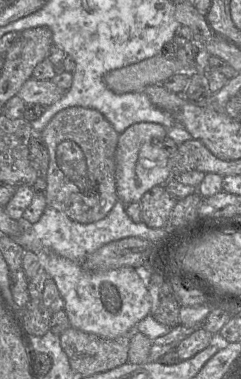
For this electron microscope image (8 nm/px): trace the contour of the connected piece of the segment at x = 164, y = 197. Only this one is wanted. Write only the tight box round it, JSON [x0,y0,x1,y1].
[140,185,176,229]

